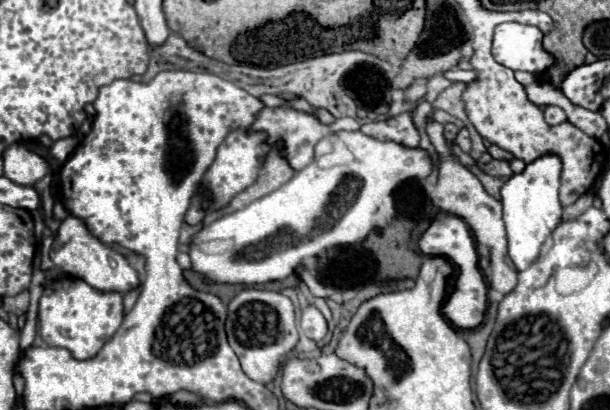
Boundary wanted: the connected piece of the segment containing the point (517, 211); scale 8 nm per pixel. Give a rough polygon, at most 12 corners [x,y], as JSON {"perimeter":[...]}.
{"perimeter":[[544,154],[502,186],[508,256],[528,268],[556,230],[562,160]]}

